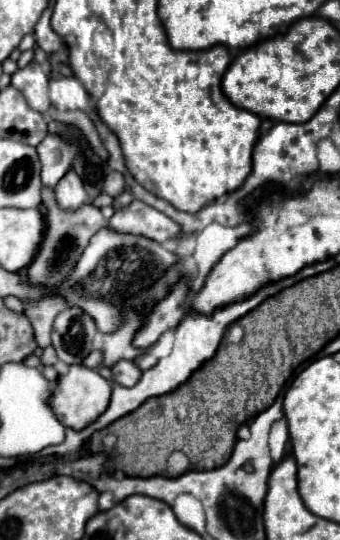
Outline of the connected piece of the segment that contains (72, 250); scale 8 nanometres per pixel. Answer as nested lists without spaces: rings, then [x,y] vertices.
[[[43,189],[43,207],[47,209],[47,213],[45,213],[47,229],[45,229],[45,237],[41,241],[41,247],[39,247],[33,263],[27,267],[27,275],[29,275],[31,283],[57,285],[73,269],[75,261],[79,259],[79,255],[85,249],[85,245],[89,243],[89,239],[101,227],[105,227],[105,217],[101,215],[101,211],[95,211],[93,205],[85,205],[85,207],[81,207],[77,211],[59,209],[57,203],[55,203],[53,189]]]

